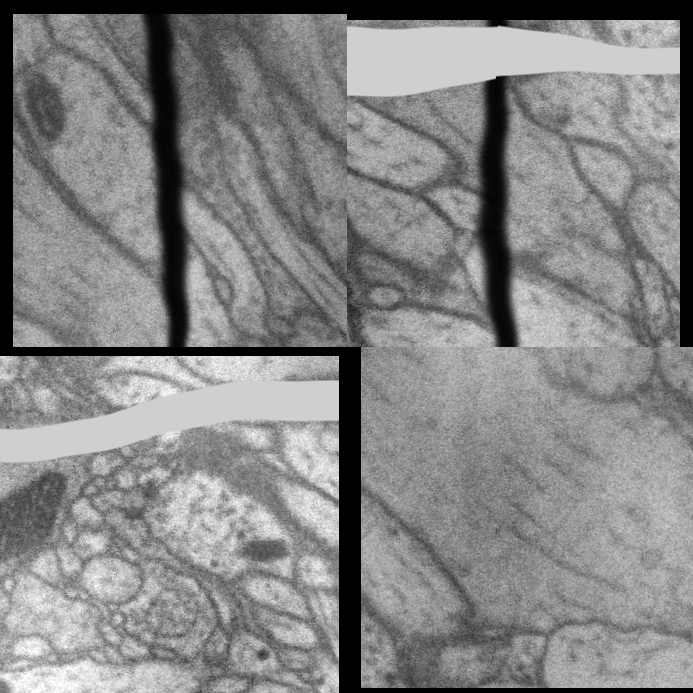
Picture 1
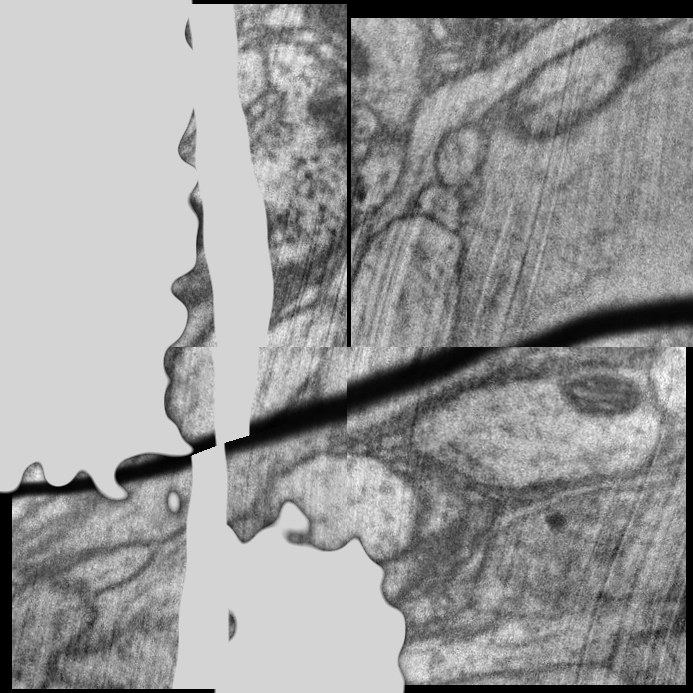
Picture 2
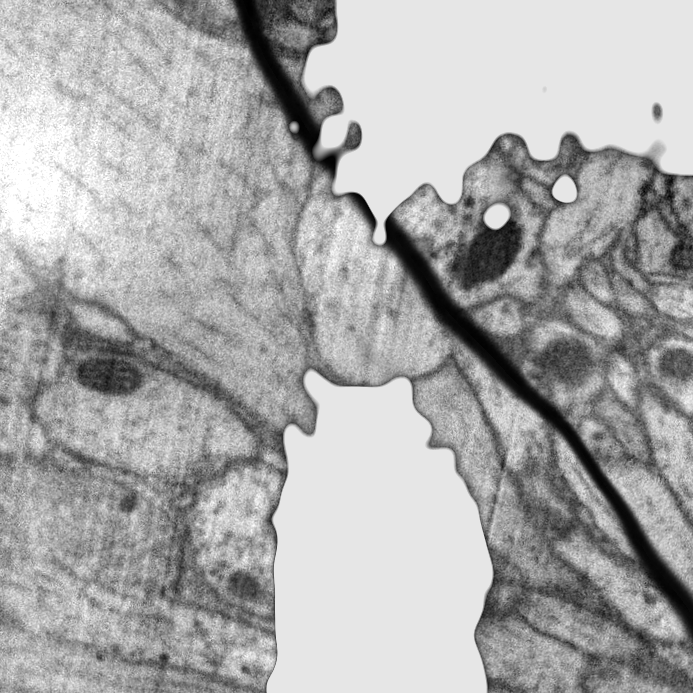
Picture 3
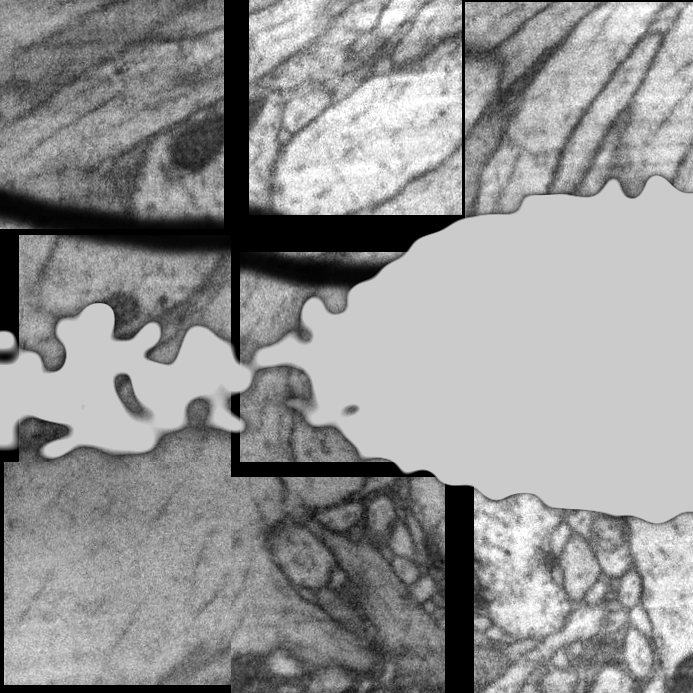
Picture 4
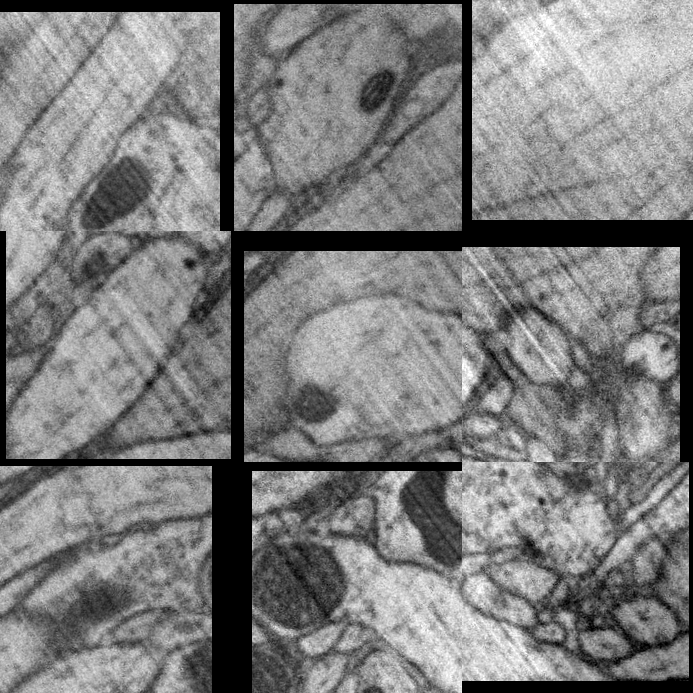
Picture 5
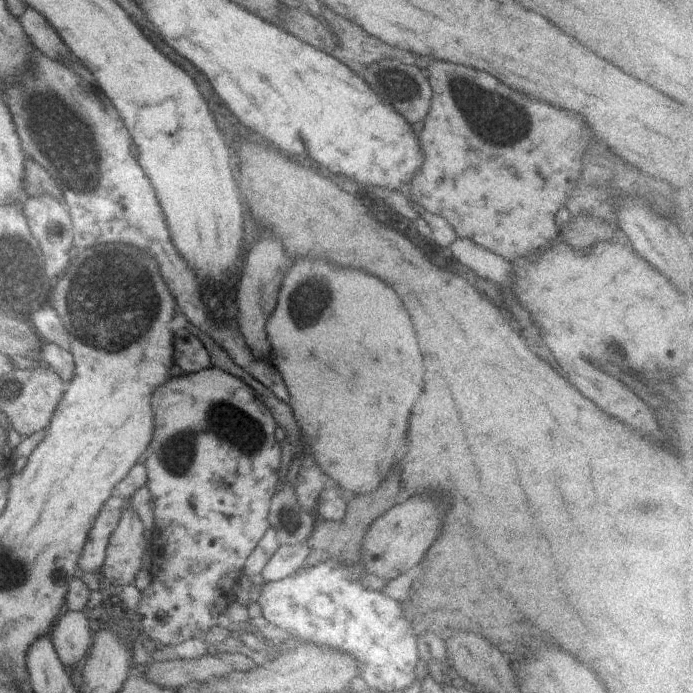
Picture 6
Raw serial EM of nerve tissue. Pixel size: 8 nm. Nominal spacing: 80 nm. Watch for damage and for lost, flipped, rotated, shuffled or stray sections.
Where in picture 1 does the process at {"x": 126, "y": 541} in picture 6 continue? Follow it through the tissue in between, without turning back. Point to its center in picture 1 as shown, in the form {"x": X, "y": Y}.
{"x": 111, "y": 579}

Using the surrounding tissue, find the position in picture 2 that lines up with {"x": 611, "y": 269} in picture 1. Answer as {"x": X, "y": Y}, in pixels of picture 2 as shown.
{"x": 29, "y": 544}

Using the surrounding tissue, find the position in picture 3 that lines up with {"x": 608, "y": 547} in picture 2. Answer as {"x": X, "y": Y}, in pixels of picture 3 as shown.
{"x": 79, "y": 523}

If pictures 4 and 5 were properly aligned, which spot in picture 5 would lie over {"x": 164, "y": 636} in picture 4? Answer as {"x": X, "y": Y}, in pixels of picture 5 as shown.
{"x": 685, "y": 187}

